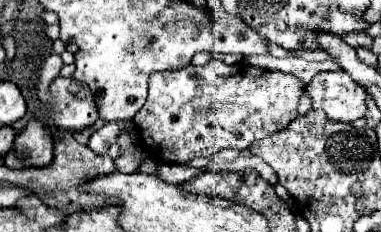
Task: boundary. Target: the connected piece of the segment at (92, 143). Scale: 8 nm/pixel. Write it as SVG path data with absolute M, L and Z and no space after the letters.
M118 120L118 122L108 122L108 124L104 124L100 130L96 130L92 136L90 136L90 140L88 140L88 146L96 152L96 154L106 154L108 152L108 148L116 142L116 138L118 138L118 134L122 132L122 130L132 130L132 122L122 122L122 120Z

